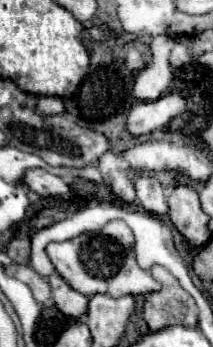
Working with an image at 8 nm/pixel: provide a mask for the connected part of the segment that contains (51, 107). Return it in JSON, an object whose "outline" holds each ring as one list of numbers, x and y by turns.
{"outline":[[38,97,36,101,36,111,44,117,50,117,50,115,64,115,66,109,64,109,64,101,60,97]]}

